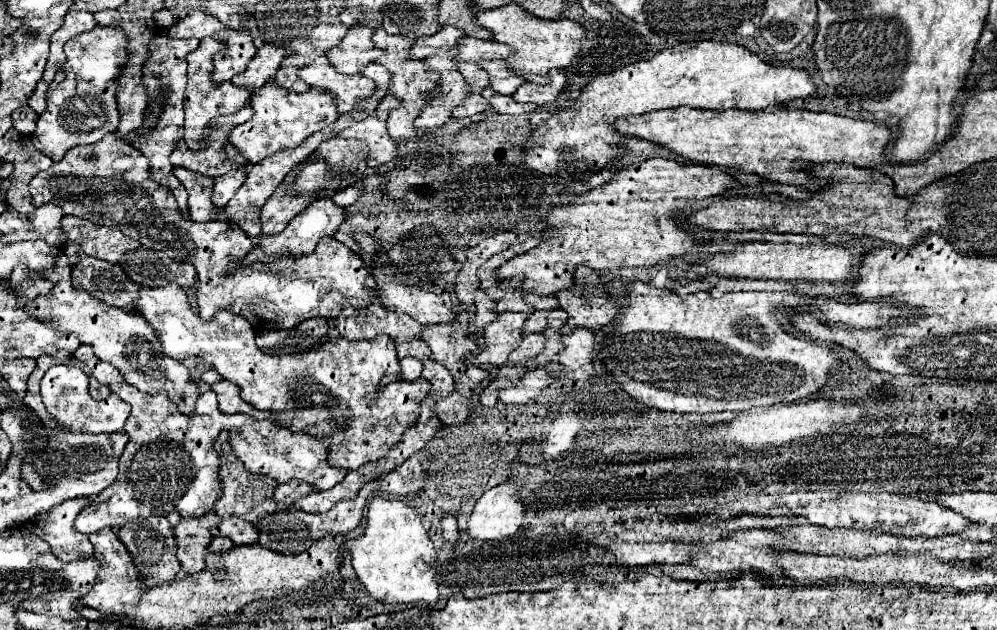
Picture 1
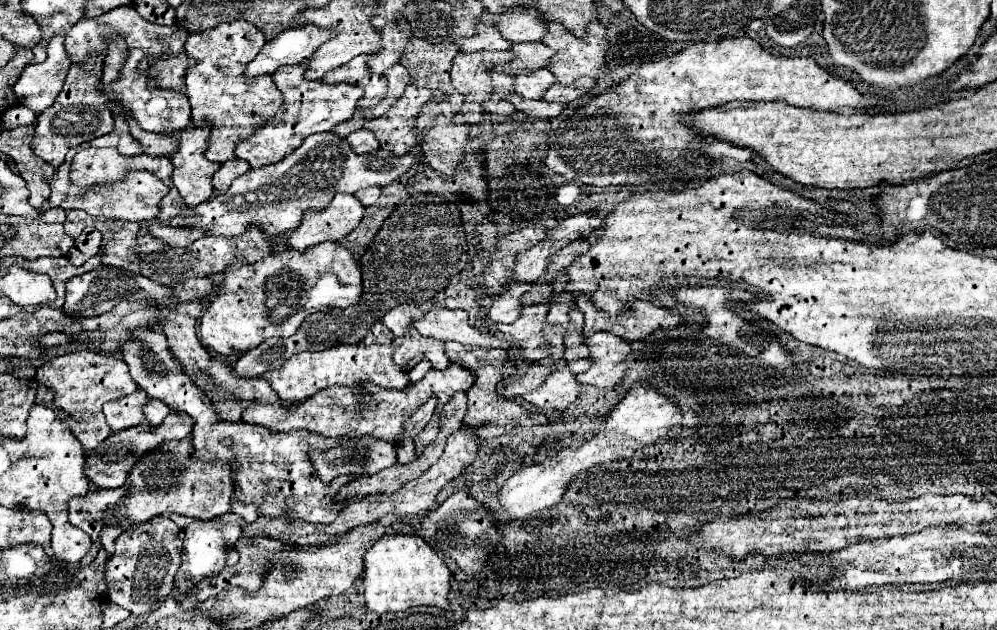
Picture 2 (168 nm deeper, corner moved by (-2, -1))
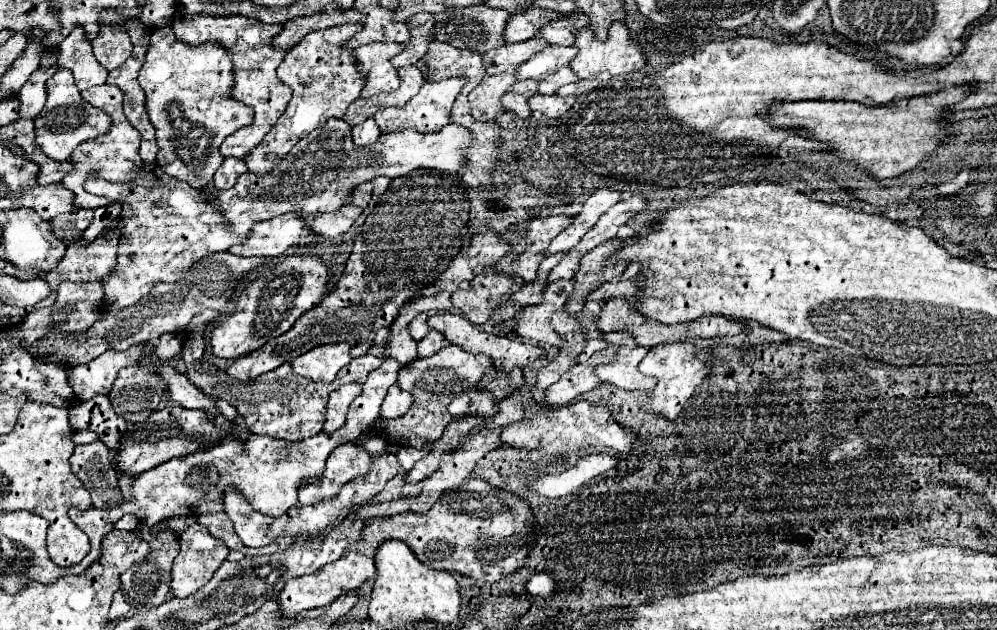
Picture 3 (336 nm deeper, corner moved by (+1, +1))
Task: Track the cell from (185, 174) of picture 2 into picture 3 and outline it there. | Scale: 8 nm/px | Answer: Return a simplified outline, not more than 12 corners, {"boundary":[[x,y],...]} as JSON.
{"boundary":[[154,28],[138,84],[156,164],[196,190],[252,124],[232,58]]}

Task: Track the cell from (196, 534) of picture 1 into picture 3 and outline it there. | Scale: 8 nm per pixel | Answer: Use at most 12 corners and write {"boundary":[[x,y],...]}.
{"boundary":[[206,526],[180,534],[172,596],[188,598],[226,560]]}

